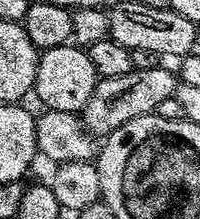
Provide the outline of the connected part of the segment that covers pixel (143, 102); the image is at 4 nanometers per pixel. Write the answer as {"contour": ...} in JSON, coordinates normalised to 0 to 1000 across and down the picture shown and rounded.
{"contour":[[[825,297],[735,320],[645,320],[620,347],[540,347],[495,356],[460,438],[440,438],[440,475],[400,511],[400,543],[430,594],[470,621],[550,612],[600,566],[640,566],[640,548],[680,548],[680,530],[765,521],[820,457],[875,443],[895,388],[865,315],[825,320]]]}

